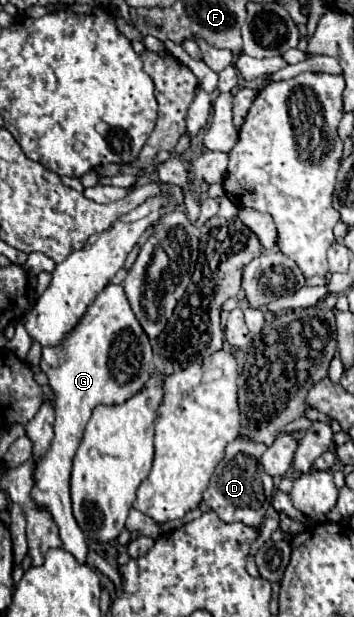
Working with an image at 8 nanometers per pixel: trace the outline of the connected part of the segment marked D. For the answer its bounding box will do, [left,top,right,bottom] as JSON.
[204,437,274,525]

